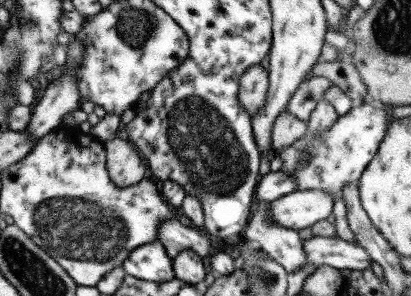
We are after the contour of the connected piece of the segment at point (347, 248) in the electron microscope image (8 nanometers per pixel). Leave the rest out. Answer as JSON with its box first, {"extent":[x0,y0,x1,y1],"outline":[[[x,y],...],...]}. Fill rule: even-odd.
{"extent":[302,236,373,271],"outline":[[[313,236],[310,239],[302,239],[302,250],[306,262],[316,267],[328,265],[334,269],[356,271],[372,267],[373,261],[362,246],[338,237]]]}

